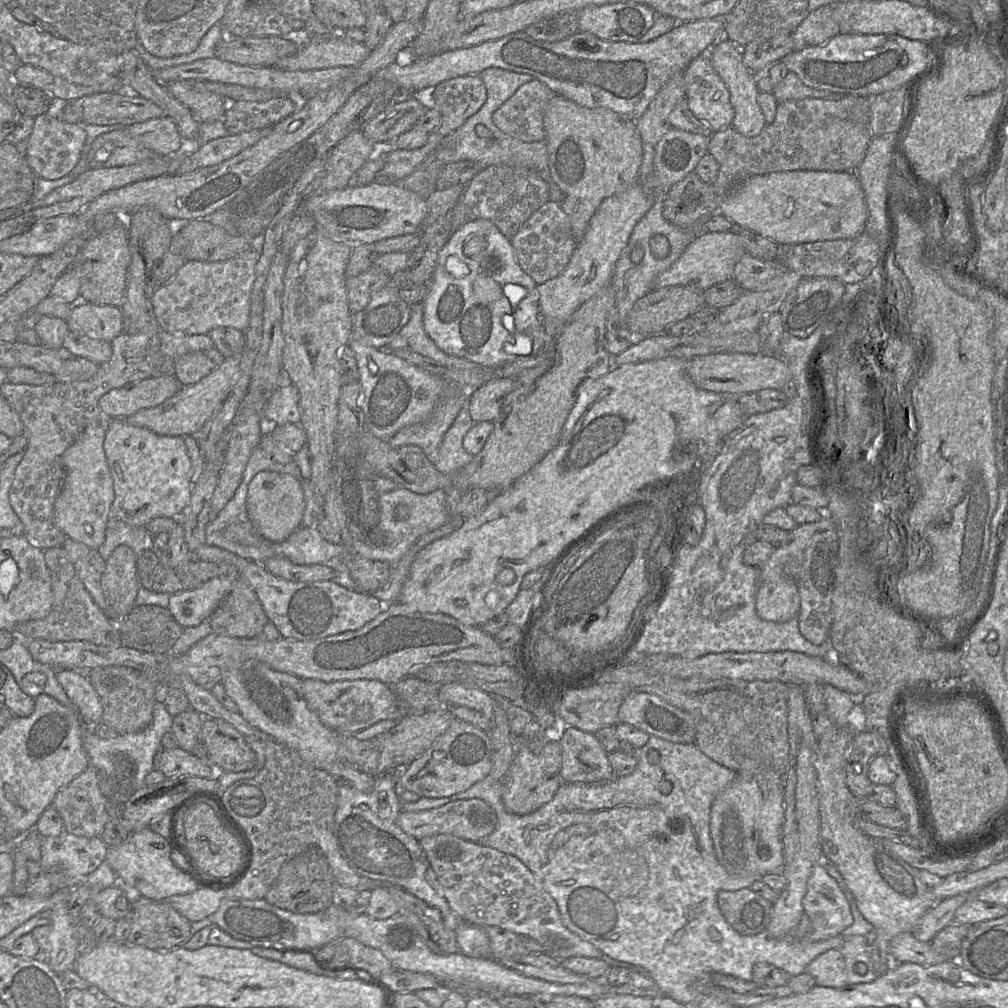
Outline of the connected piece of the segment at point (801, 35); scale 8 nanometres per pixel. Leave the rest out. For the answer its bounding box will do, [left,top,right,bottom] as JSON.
[792,4,841,51]

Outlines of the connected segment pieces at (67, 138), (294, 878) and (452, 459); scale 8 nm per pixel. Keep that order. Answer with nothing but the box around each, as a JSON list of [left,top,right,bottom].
[[26,114,86,179],[265,847,336,914],[434,404,474,473]]

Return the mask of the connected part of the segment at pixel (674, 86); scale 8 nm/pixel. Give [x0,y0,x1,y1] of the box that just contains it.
[636,71,684,146]

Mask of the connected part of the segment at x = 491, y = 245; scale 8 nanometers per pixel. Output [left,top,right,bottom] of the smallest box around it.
[423,219,553,367]

